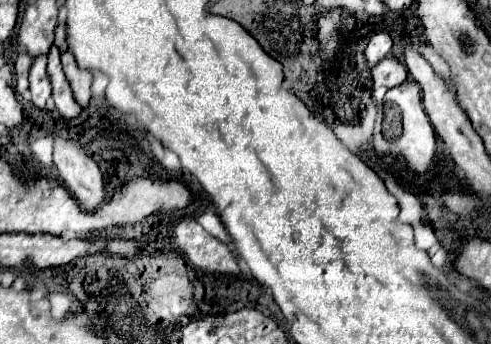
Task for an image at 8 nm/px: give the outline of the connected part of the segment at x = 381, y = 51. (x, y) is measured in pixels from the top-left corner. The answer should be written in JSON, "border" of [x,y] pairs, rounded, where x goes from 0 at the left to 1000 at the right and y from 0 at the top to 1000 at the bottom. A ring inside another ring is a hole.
{"border":[[[764,96],[752,113],[752,131],[743,142],[743,166],[756,189],[764,189],[764,183],[772,183],[772,172],[780,172],[796,154],[796,137],[800,137],[800,119],[796,119],[792,96]]]}

